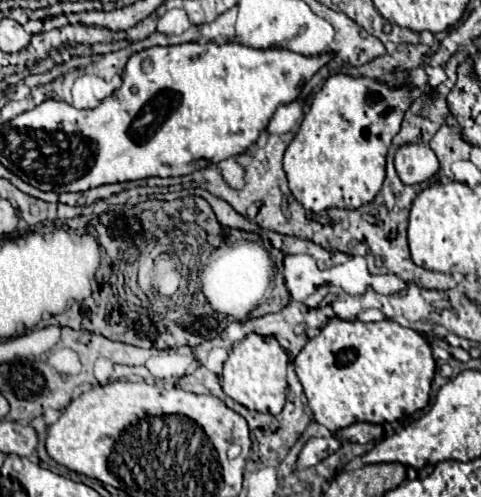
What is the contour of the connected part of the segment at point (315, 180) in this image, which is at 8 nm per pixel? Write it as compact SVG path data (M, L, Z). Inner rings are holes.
M422 69L408 71L406 83L402 87L392 87L374 77L350 77L344 73L332 75L324 87L314 95L310 111L306 113L298 133L284 155L284 171L292 195L310 211L320 213L330 207L358 209L360 205L372 201L382 187L386 175L386 153L392 145L394 135L400 131L402 119L410 109L410 97L414 89L424 89L428 77Z

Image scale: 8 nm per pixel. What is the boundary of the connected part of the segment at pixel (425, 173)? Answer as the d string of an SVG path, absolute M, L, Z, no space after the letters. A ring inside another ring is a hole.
M422 143L402 145L396 151L394 163L396 163L398 177L406 185L428 181L438 171L436 153L430 149L430 145L422 145Z

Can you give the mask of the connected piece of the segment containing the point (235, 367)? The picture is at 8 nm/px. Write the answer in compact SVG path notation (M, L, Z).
M246 335L242 341L234 345L230 351L224 373L222 373L222 389L228 397L232 397L236 403L260 411L260 413L272 413L278 415L286 401L286 367L288 367L288 353L278 345L274 337L262 337L262 335Z

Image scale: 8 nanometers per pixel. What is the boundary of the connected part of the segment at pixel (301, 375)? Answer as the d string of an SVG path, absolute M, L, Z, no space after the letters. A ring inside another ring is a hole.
M332 317L320 335L308 339L294 359L294 369L308 397L312 419L330 433L338 433L360 421L392 423L424 409L430 399L436 361L432 361L424 335L396 321L362 323Z

